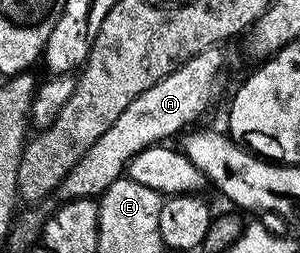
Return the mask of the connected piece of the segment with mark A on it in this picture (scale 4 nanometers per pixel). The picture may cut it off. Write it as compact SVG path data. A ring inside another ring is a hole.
M221 46L209 47L201 51L196 57L192 57L184 65L175 67L168 77L156 81L152 89L144 89L120 117L93 145L80 157L78 163L72 165L70 172L62 178L56 195L59 200L89 199L101 197L117 179L123 178L126 166L130 159L136 157L145 147L161 144L169 135L177 131L185 132L206 110L210 107L214 95L218 94L221 87L221 79L217 76L226 67L226 55Z

